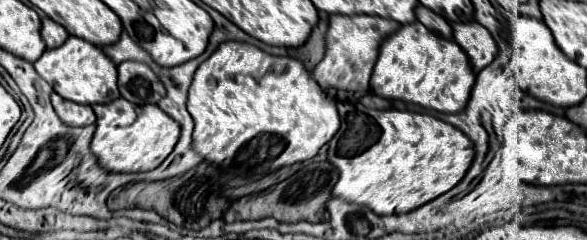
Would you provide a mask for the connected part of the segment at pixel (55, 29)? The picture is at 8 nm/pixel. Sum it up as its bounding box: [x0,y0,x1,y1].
[42,18,68,48]

